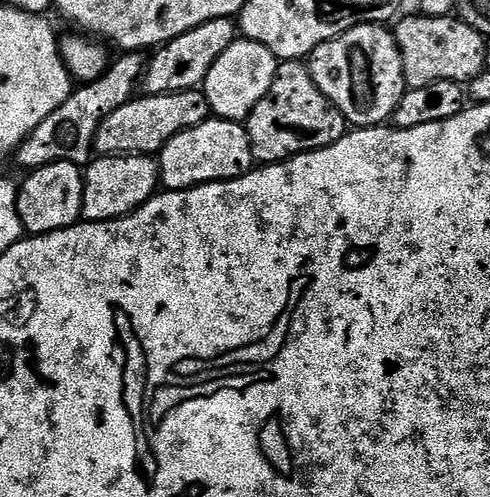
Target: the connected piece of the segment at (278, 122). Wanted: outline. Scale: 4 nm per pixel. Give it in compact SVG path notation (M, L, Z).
M284 60L276 67L270 92L254 104L254 112L246 119L246 129L253 159L260 164L271 164L342 140L346 123L340 109L314 84L307 65L300 60Z

